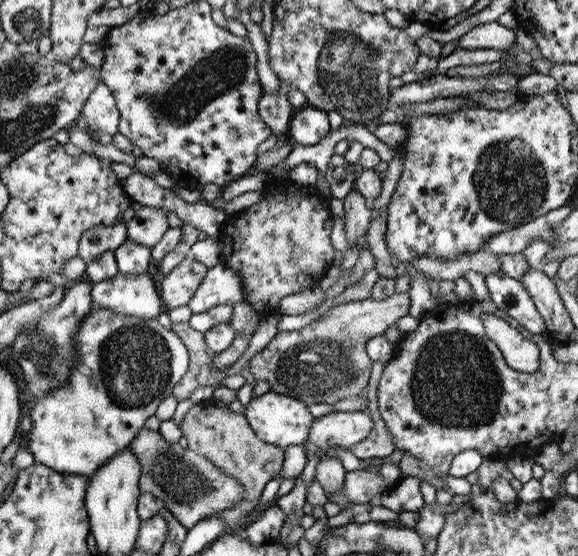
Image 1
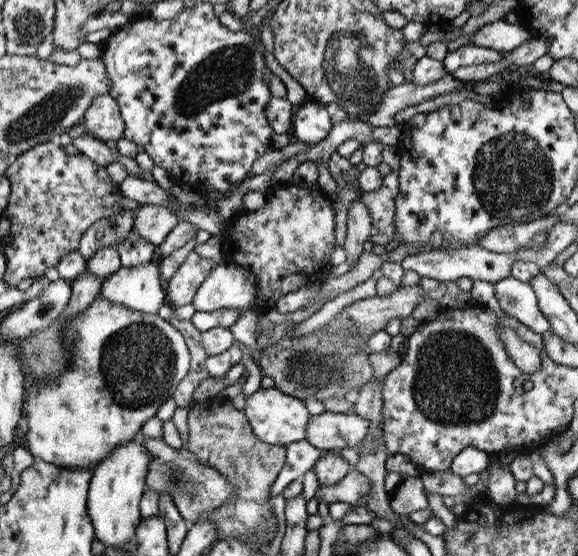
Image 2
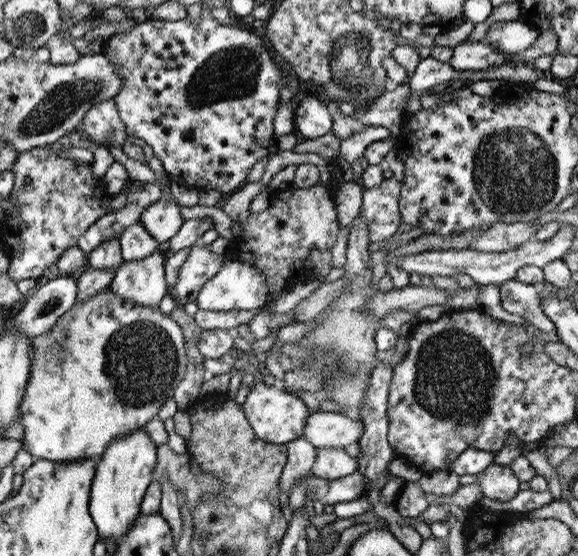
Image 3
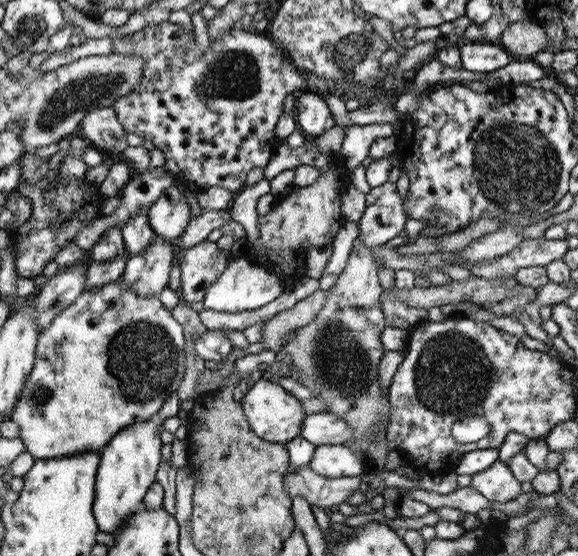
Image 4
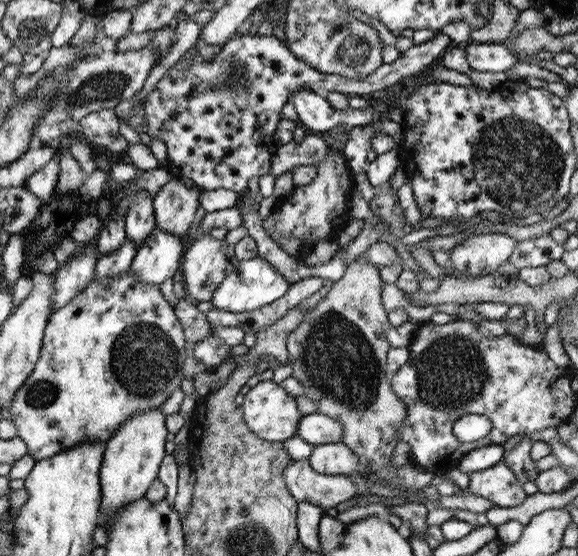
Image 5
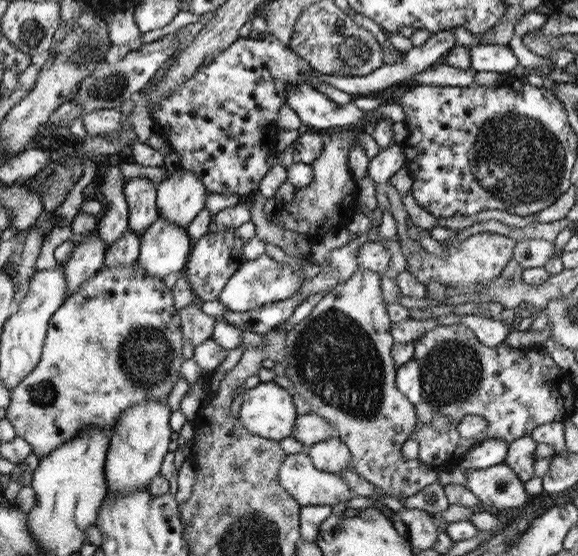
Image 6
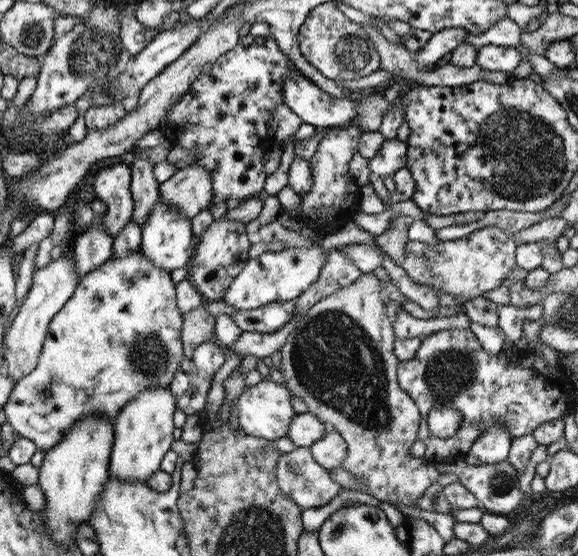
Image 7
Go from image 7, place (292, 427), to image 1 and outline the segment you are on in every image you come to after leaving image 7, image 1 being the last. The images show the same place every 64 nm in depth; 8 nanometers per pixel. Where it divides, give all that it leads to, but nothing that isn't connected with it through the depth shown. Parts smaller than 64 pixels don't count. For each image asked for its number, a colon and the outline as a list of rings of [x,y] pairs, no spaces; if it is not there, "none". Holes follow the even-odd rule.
1: [[[331,412],[313,420],[307,442],[317,446],[317,450],[347,450],[349,446],[365,440],[373,426],[375,422],[367,412]]]
2: [[[323,412],[309,418],[305,440],[317,450],[343,450],[357,448],[365,440],[369,430],[369,420],[357,416],[355,412]]]
3: [[[311,412],[303,428],[303,438],[315,448],[347,448],[359,444],[363,436],[363,422],[337,412]]]
4: [[[317,412],[305,416],[299,438],[305,438],[313,448],[319,446],[345,446],[353,436],[353,428],[329,412]]]
5: [[[309,414],[299,420],[297,436],[303,438],[309,446],[323,446],[323,444],[341,444],[343,440],[343,426],[325,414]]]
6: [[[311,412],[297,416],[295,426],[293,426],[293,434],[291,434],[291,438],[295,438],[297,442],[301,442],[307,448],[313,444],[325,442],[329,438],[335,438],[335,436],[337,436],[335,426],[331,422],[327,422],[325,418],[311,414]]]

